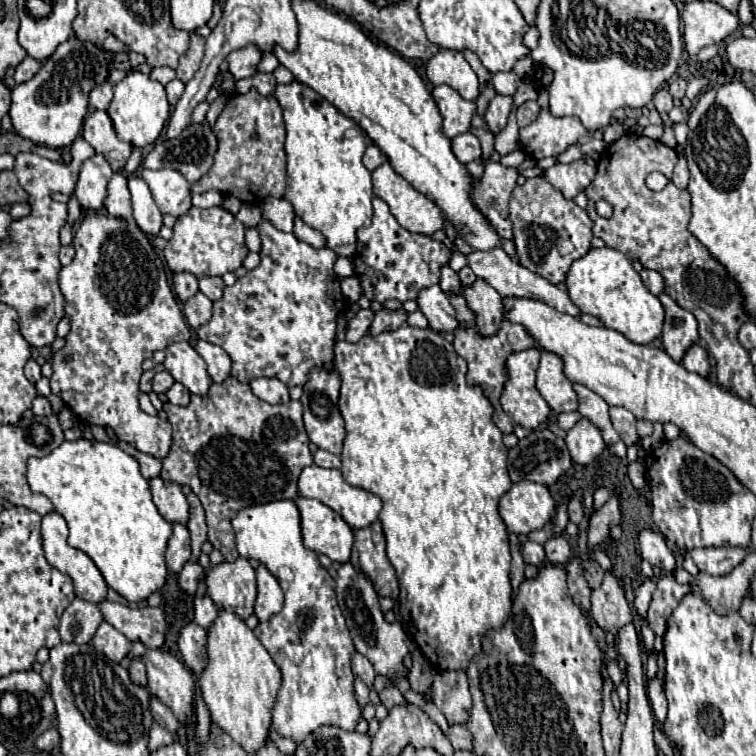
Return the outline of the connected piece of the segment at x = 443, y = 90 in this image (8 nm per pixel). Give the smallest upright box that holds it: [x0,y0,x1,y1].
[432,84,474,138]

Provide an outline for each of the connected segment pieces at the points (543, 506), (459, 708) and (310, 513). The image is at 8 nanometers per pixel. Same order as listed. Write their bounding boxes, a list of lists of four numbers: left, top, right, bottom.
[[500,480,556,534],[432,670,472,724],[298,496,354,562]]

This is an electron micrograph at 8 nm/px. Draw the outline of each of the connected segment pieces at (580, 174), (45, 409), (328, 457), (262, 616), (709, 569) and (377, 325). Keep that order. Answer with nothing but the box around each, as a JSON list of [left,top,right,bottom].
[[544,160,596,200],[32,396,52,416],[314,450,340,468],[254,566,284,620],[686,548,746,576],[368,308,406,336]]

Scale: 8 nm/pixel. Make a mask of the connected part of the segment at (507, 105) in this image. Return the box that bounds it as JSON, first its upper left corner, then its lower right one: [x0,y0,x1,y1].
[484,94,514,134]

